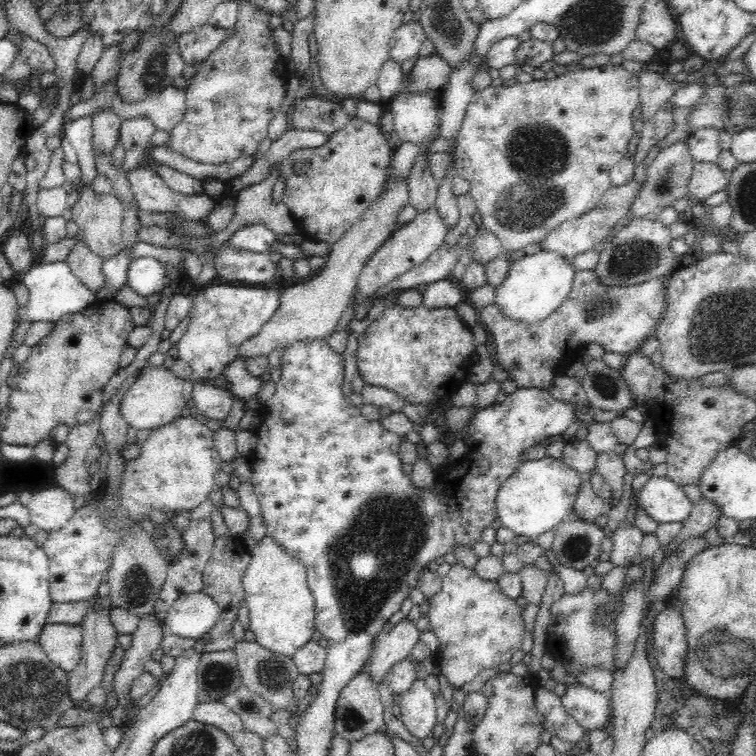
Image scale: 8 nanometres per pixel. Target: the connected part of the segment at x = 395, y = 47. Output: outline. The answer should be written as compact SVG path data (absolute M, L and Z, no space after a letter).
M411 20L407 24L402 23L390 39L389 59L405 67L410 66L419 58L420 47L426 38L420 21Z

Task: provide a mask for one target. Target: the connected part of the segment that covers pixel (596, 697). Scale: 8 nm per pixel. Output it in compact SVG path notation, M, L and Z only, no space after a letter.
M571 684L560 698L566 712L591 734L608 726L610 694L611 691L598 692L582 684Z

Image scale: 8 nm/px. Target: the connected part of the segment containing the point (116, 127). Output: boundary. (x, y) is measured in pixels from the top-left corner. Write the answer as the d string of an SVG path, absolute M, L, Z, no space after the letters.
M100 110L92 114L92 147L94 158L98 153L112 153L111 150L120 141L120 127L123 120L112 110Z

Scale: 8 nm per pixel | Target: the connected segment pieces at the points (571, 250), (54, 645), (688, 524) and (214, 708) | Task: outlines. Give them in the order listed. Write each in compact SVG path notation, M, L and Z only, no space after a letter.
M634 179L629 180L626 184L610 187L592 210L578 218L563 222L558 228L549 232L546 238L540 241L540 248L556 251L570 261L576 254L600 248L610 236L610 231L616 226L616 223L628 215L630 206L638 199L641 191L642 183L636 182Z
M46 623L39 642L48 658L65 672L76 670L82 656L80 625Z
M701 496L699 500L693 504L688 518L684 520L681 532L670 544L664 546L663 549L665 550L666 556L673 553L683 540L708 533L710 528L717 526L721 516L722 511L718 509L718 505Z
M222 701L199 702L193 710L192 719L216 725L230 736L243 729L240 716Z

